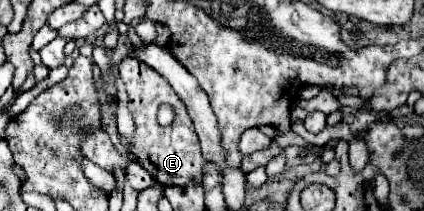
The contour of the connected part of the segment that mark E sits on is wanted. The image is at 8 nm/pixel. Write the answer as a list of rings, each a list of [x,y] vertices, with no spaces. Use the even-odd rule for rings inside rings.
[[[124,57],[118,69],[128,91],[128,109],[136,127],[132,137],[124,137],[124,135],[118,135],[118,137],[122,145],[126,145],[128,153],[132,155],[132,161],[138,161],[144,169],[148,169],[152,177],[164,187],[166,185],[182,187],[192,179],[202,179],[202,167],[206,161],[202,159],[198,135],[194,133],[192,119],[188,117],[182,99],[178,99],[178,95],[174,93],[174,89],[166,83],[162,75],[154,73],[152,67],[144,65],[136,57]],[[164,103],[174,109],[174,121],[166,127],[162,127],[156,119],[158,107]]]

